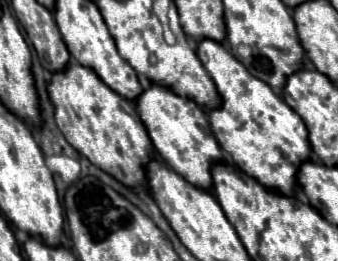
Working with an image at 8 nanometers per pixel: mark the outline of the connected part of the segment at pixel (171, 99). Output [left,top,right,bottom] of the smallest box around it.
[135,83,223,189]

